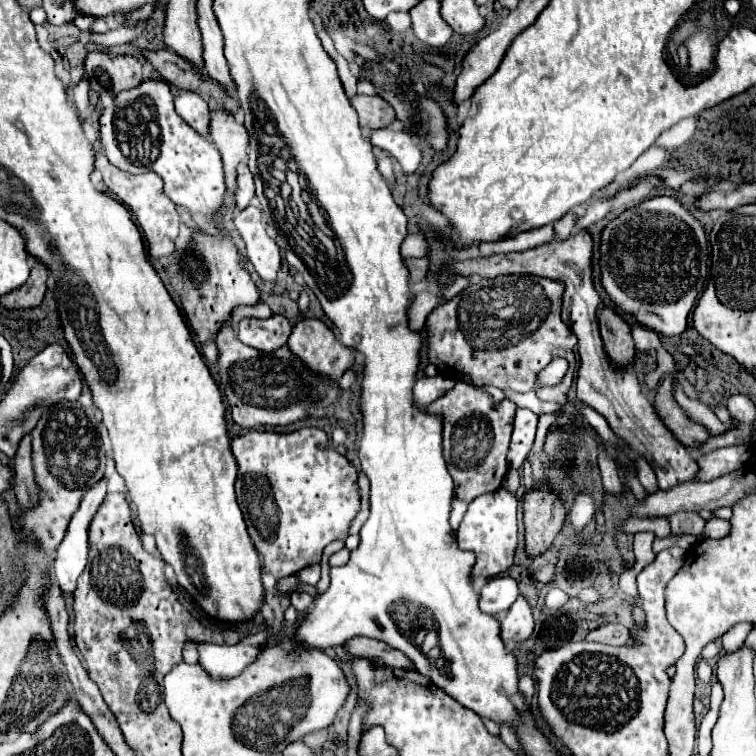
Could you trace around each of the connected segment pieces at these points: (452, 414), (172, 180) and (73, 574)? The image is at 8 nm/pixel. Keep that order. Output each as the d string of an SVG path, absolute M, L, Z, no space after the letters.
M458 382L444 398L438 398L432 402L432 406L426 406L424 412L442 416L442 444L444 444L444 460L448 464L448 472L454 478L454 500L452 500L452 514L450 514L450 526L456 530L462 516L466 514L468 504L484 494L498 490L504 482L504 476L508 472L508 444L514 424L514 412L516 404L510 400L494 402L494 398L486 392L480 392L478 388Z
M146 78L140 86L116 94L114 104L100 114L100 142L110 164L130 174L160 174L164 192L174 204L200 214L210 228L220 226L218 216L226 198L220 152L176 114L168 82Z
M106 478L96 482L80 502L80 510L72 516L66 536L58 546L54 560L54 576L64 592L74 592L78 576L88 562L88 524L106 496Z

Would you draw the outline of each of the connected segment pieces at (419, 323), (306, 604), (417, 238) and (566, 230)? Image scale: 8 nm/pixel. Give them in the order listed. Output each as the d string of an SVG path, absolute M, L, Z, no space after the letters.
M424 292L424 294L414 296L410 302L410 308L408 308L408 328L420 332L424 328L426 316L436 308L436 302L438 302L436 294Z
M296 592L296 594L290 596L290 602L292 602L292 606L294 606L298 612L306 614L308 608L310 608L310 604L314 602L314 598L312 598L310 594L306 594L306 592Z
M408 234L400 246L400 254L404 258L422 258L426 256L426 242L424 242L424 236L420 234Z
M569 212L563 218L556 221L553 225L556 232L556 239L565 240L571 235L573 226L575 225L577 216L573 212Z

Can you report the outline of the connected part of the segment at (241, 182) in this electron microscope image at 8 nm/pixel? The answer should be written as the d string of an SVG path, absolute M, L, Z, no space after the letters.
M242 162L238 166L238 180L236 180L236 192L234 192L234 202L238 210L244 210L248 206L248 202L254 196L254 180L252 180L252 172L248 170L246 162Z

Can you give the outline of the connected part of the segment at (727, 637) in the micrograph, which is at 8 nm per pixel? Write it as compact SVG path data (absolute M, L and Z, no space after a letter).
M739 623L723 634L721 642L726 653L735 652L745 642L753 626L750 623Z

